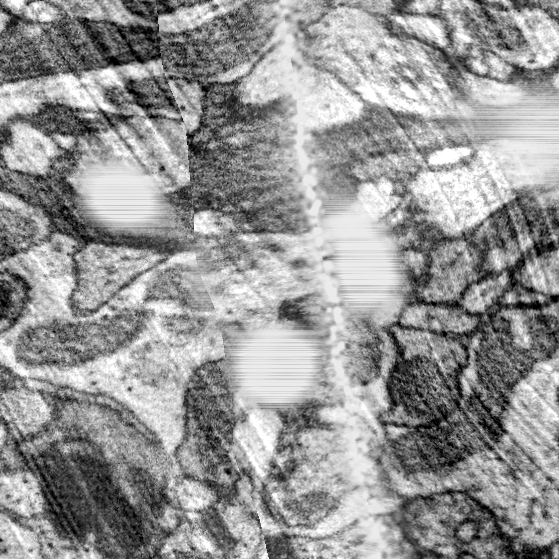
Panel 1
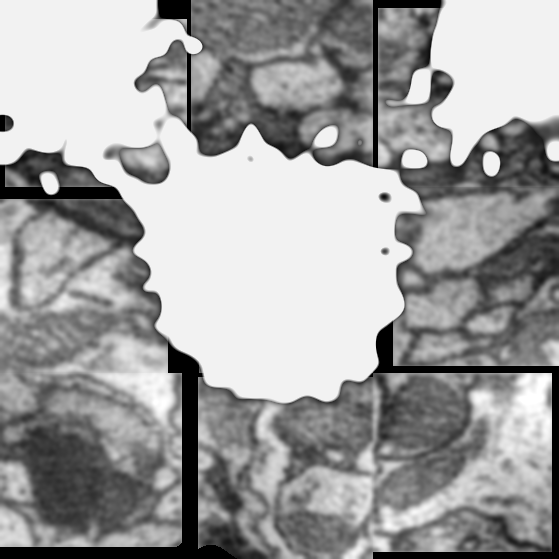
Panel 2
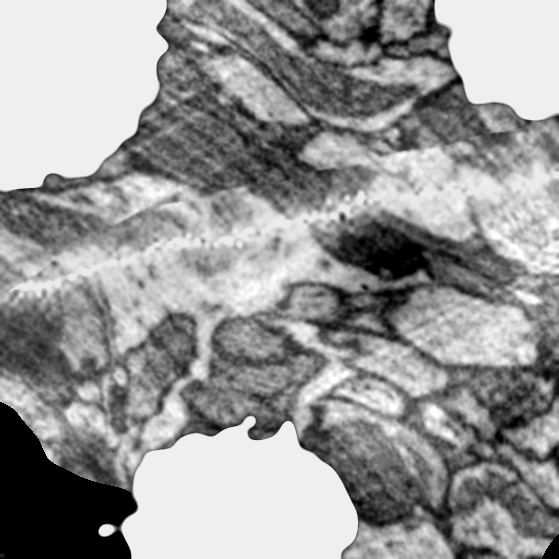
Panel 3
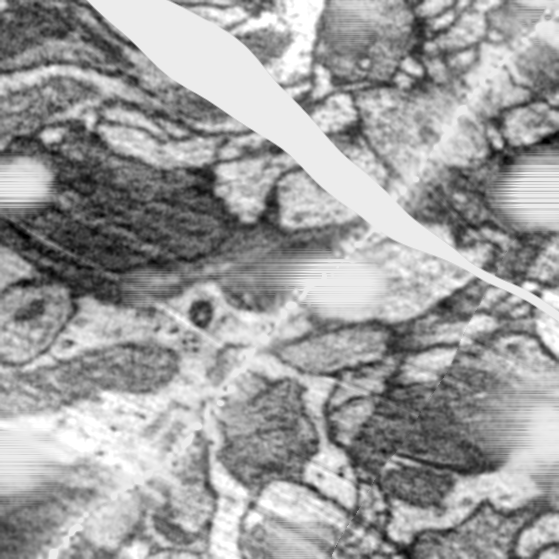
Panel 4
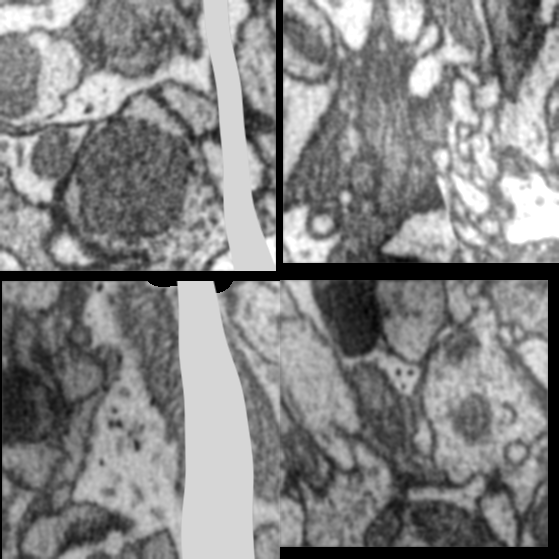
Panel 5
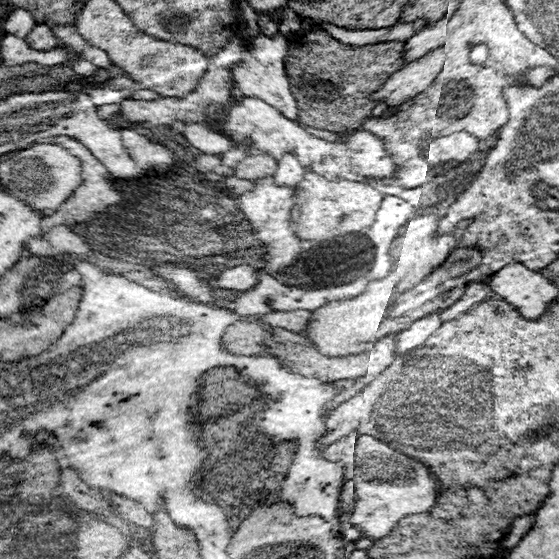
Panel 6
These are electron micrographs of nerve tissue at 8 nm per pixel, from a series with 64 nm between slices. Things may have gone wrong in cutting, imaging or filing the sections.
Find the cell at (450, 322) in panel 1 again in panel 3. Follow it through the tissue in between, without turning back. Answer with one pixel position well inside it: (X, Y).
(378, 396)

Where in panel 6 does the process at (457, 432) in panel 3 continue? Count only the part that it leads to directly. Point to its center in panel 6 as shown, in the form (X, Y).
(408, 341)

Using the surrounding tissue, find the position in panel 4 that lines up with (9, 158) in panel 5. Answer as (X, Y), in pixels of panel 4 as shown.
(412, 528)

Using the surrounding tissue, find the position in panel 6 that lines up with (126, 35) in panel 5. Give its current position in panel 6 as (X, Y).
(269, 452)

